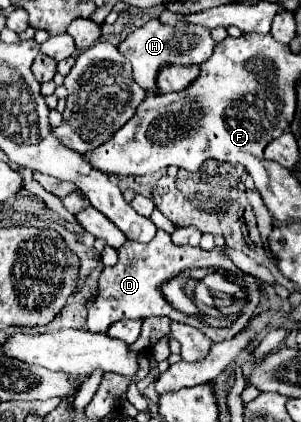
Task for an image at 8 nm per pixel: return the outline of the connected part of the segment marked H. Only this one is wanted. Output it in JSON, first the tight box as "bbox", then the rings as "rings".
{"bbox":[121,20,215,94],"rings":[[[149,20],[141,28],[135,28],[121,44],[121,54],[129,60],[133,70],[133,80],[145,90],[153,94],[161,94],[157,86],[157,74],[165,66],[191,66],[203,64],[211,58],[215,50],[215,42],[211,38],[211,30],[199,24],[177,22],[177,24],[163,24],[159,20]]]}

